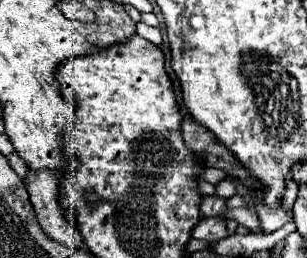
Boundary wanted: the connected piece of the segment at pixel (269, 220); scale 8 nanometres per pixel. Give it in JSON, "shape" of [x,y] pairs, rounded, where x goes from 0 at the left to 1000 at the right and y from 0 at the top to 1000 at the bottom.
{"shape":[[[857,798],[837,806],[844,829],[844,860],[850,860],[850,899],[857,907],[883,907],[902,884],[915,884],[928,860],[948,853],[948,829],[928,829],[915,806],[909,814],[857,814]]]}

